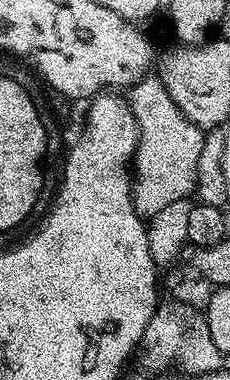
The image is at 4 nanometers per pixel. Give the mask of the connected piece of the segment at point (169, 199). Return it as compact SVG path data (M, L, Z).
M157 76L143 77L142 81L134 83L128 90L128 101L130 110L134 114L134 119L138 125L138 146L134 149L134 160L132 163L132 193L134 196L134 207L136 212L143 216L151 216L152 214L163 210L168 204L175 203L182 199L189 199L195 193L197 184L197 161L200 157L202 141L204 137L203 127L197 126L192 120L188 120L184 116L184 112L180 112L180 108L176 108L176 104L172 100L172 96L168 96L168 92L164 88L161 78Z

